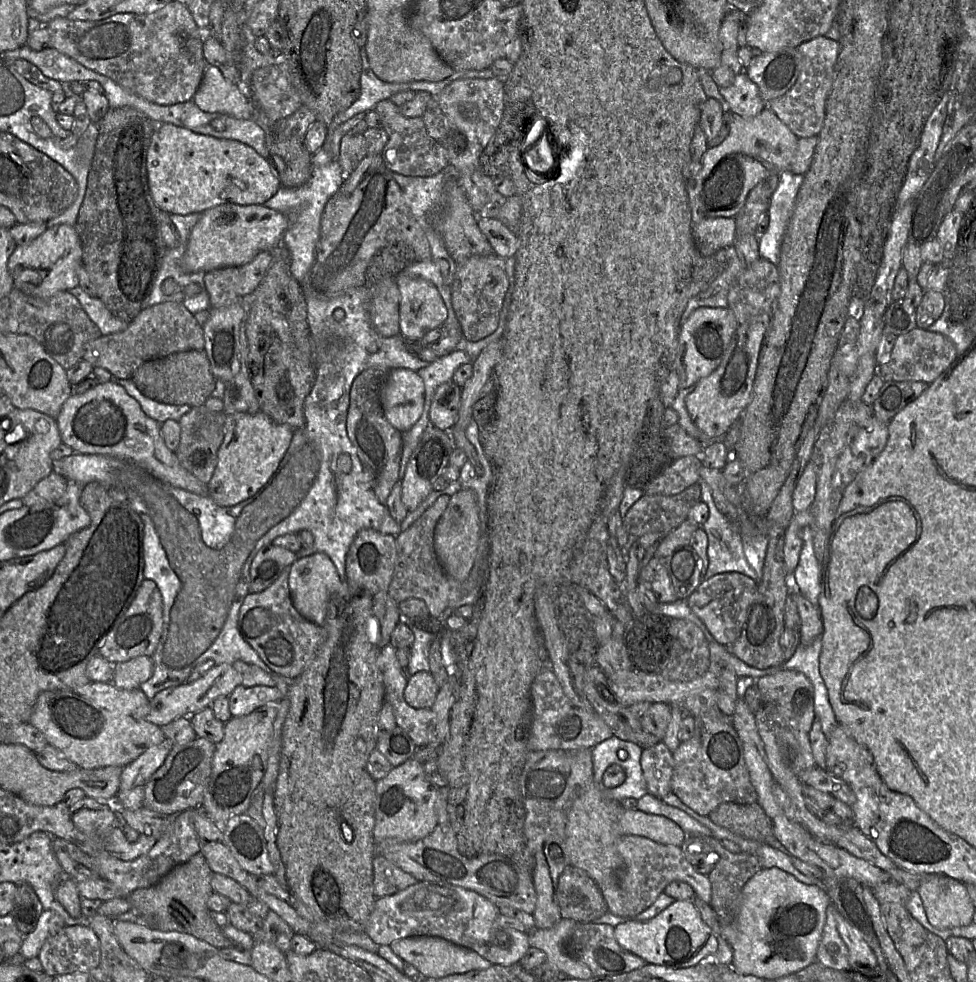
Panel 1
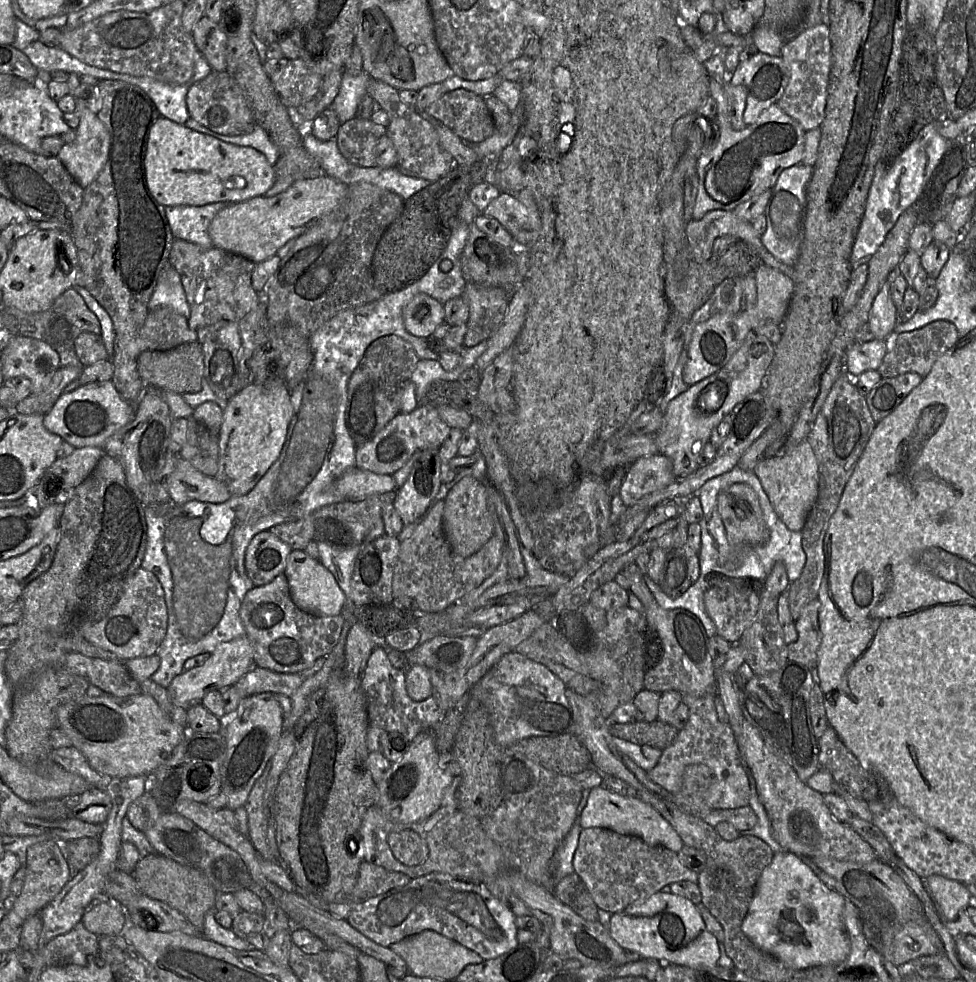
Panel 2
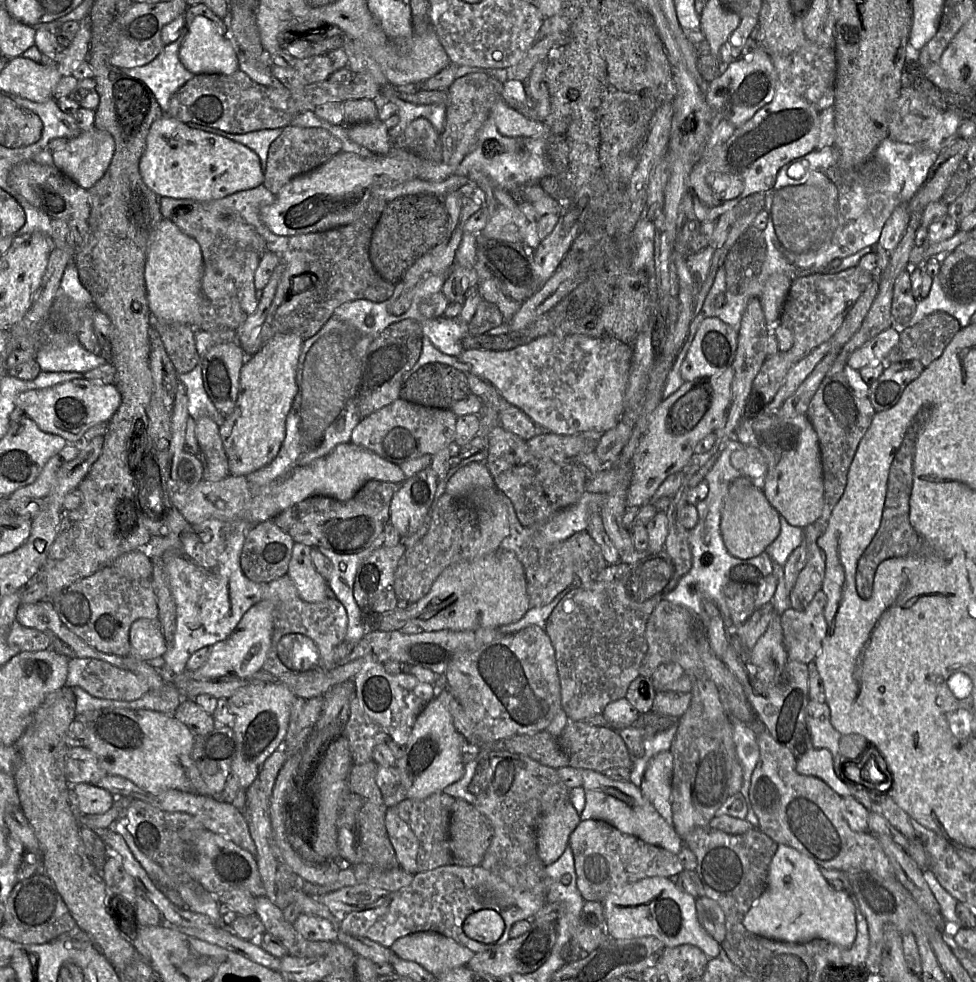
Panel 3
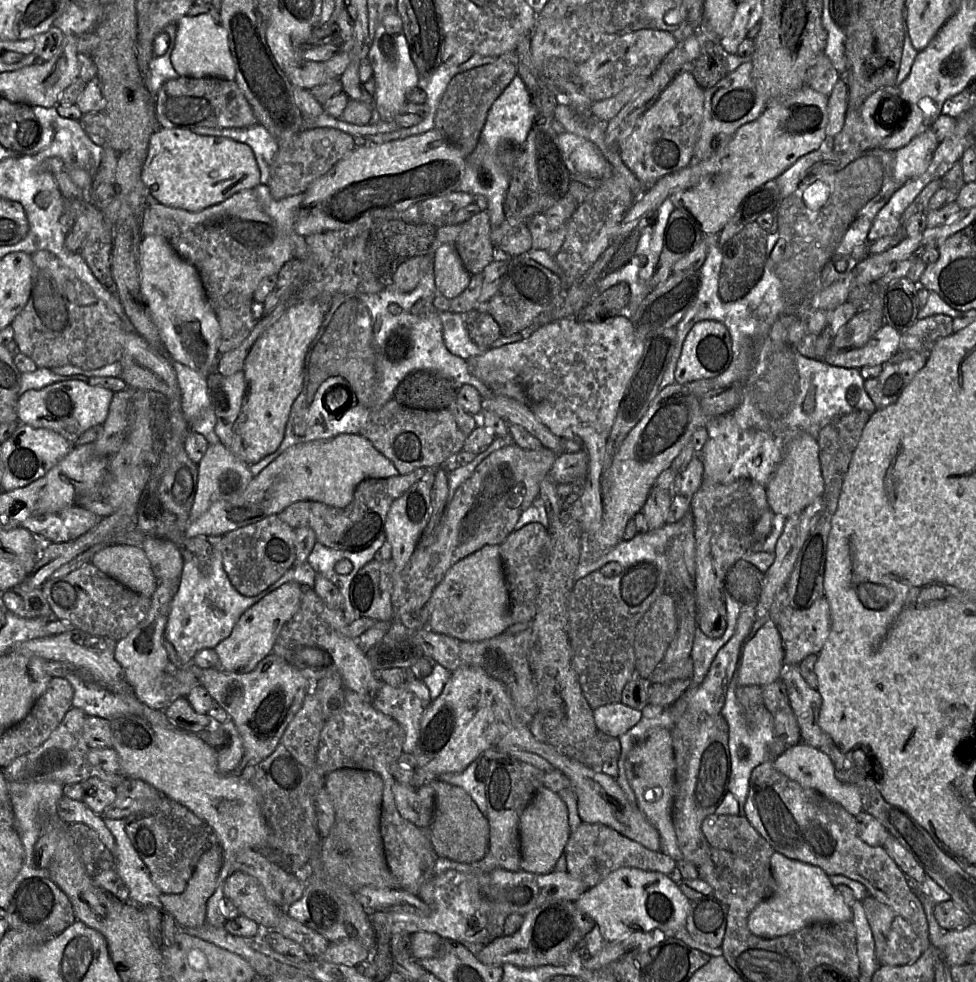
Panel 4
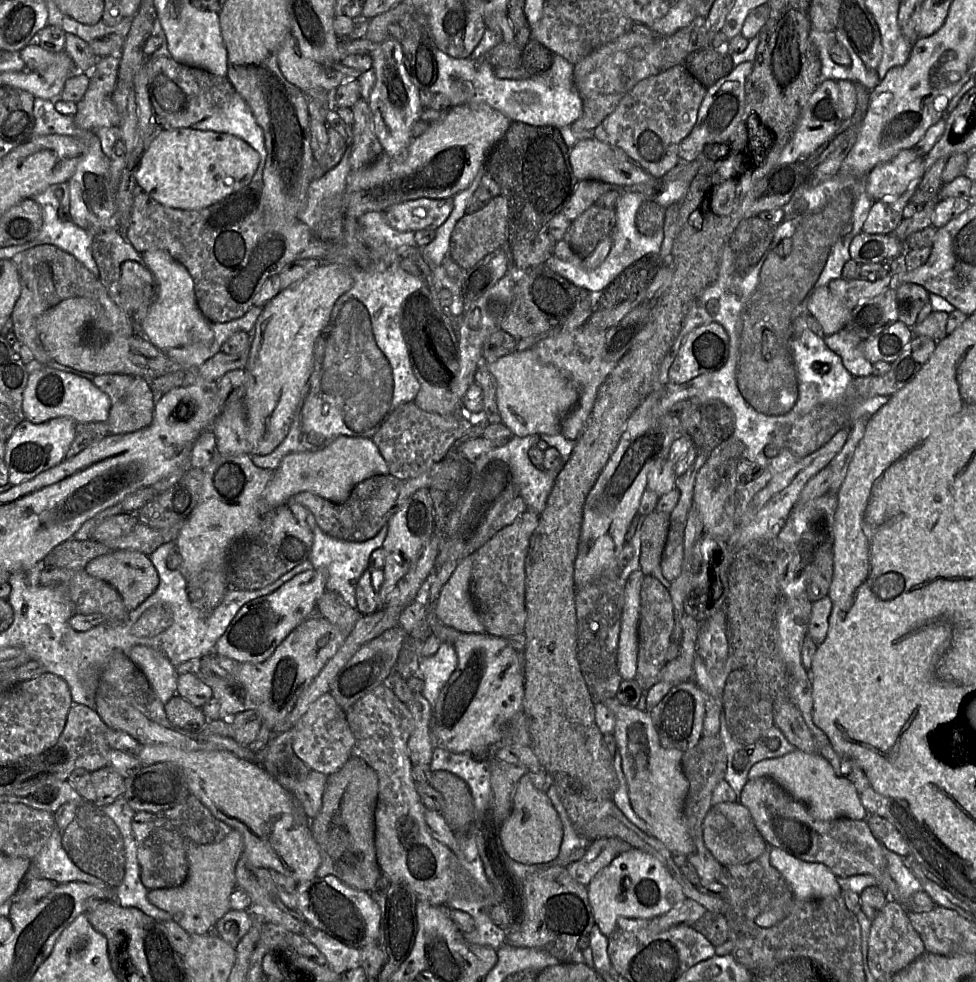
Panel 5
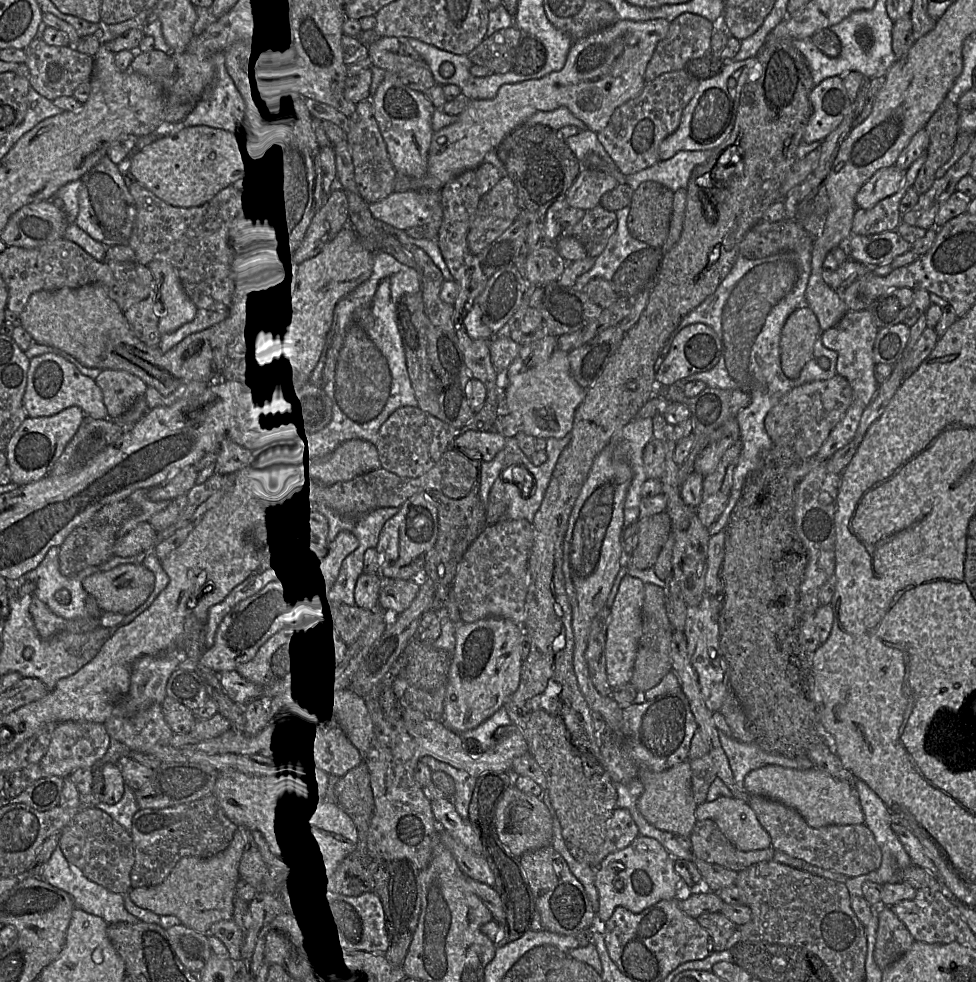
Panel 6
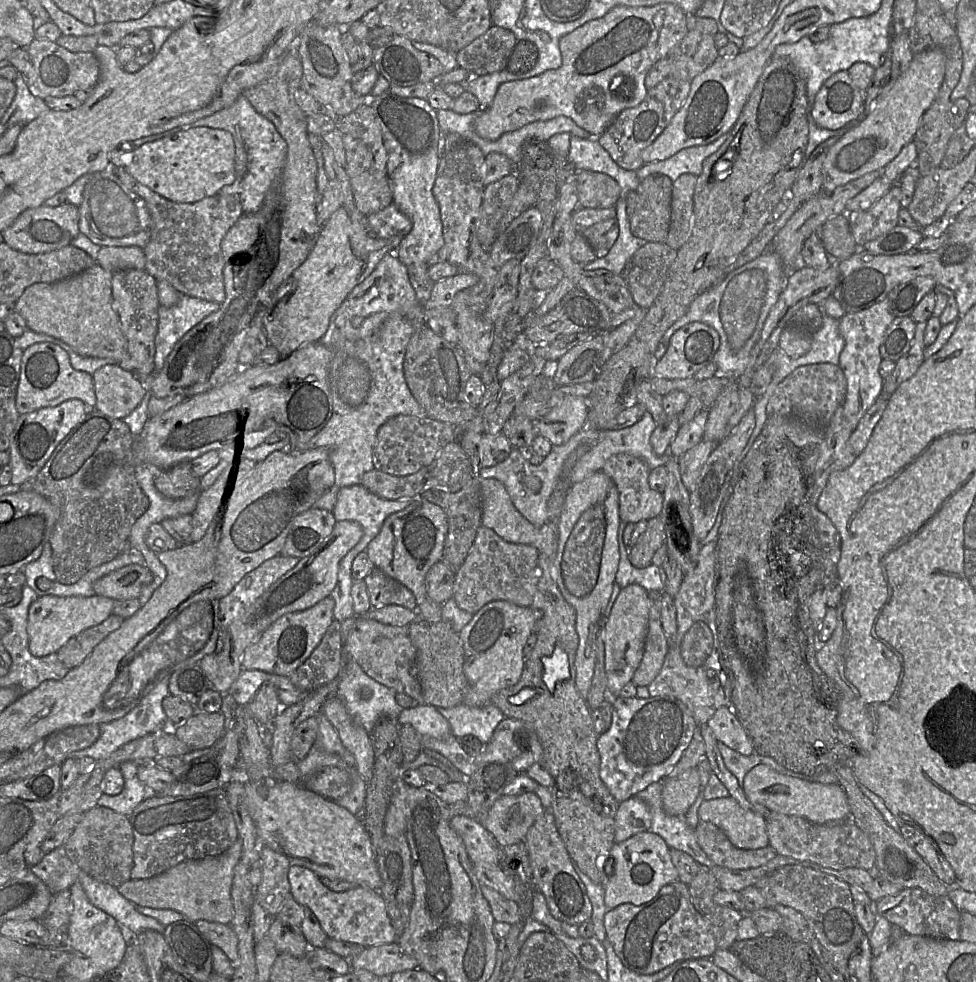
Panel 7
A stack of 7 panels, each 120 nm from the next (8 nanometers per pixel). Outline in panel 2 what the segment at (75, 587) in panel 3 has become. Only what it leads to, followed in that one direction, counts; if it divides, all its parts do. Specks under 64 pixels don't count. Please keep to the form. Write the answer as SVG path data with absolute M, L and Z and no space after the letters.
M139 567L126 583L113 608L100 620L81 621L79 634L90 643L113 653L118 660L157 653L167 632L168 609L161 583L152 572Z

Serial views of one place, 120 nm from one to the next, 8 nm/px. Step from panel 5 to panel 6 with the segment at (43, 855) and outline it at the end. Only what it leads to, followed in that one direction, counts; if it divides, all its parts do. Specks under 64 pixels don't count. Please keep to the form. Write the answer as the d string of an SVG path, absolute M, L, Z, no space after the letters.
M59 846L44 864L40 878L71 895L77 908L103 918L108 924L116 922L137 923L142 921L126 910L122 894L112 892L104 886L89 880L79 868L70 864Z

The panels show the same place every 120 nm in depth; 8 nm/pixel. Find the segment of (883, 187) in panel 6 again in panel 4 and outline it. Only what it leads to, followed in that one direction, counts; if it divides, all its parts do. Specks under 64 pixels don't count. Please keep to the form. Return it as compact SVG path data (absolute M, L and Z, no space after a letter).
M931 128L894 151L892 173L901 185L921 175L930 164L939 141Z

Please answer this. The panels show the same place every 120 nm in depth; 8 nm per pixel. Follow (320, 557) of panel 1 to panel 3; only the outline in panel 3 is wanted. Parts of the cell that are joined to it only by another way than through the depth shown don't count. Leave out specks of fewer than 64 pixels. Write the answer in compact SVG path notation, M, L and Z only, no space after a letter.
M294 543L287 576L293 581L303 601L317 603L329 597L330 592L327 580L313 566L311 550L311 546Z

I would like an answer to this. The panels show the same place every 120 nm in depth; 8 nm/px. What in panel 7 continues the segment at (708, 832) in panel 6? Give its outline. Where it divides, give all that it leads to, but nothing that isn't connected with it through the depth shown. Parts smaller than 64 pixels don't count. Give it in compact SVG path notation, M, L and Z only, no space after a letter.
M700 821L695 828L695 836L707 857L716 866L727 869L759 868L777 856L776 851L771 846L755 850L736 848L725 833L711 822Z

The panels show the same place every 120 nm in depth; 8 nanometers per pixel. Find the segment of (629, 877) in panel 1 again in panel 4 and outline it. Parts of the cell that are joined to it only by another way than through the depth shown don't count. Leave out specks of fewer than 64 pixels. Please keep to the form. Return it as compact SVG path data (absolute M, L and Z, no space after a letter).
M582 822L576 831L570 834L564 854L567 861L567 872L583 882L587 888L596 886L611 872L622 867L655 871L668 876L677 868L677 861L670 856L661 851L650 850L603 824Z

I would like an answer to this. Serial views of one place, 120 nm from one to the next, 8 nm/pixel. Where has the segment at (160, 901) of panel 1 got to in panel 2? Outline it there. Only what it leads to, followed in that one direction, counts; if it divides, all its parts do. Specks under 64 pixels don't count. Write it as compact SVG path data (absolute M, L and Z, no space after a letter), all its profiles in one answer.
M160 854L141 857L133 877L142 894L166 903L183 914L198 930L204 928L206 913L214 908L218 892L198 869L181 865Z

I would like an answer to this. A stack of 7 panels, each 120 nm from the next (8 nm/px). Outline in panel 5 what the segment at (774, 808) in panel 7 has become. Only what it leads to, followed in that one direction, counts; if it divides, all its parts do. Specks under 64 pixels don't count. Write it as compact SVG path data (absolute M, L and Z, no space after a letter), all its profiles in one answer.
M795 749L777 758L759 761L749 770L748 779L762 776L773 779L791 796L803 802L816 819L827 821L844 817L865 820L868 816L853 783L846 777L836 775L829 761L818 753L811 754Z

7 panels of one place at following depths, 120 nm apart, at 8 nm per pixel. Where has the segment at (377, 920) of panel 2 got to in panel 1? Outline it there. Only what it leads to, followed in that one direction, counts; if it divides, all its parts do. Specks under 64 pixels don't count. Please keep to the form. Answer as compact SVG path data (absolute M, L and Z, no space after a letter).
M418 881L395 894L377 898L364 933L378 946L415 936L433 936L477 952L496 965L519 964L530 945L528 933L497 923L500 909L484 896L448 883Z

